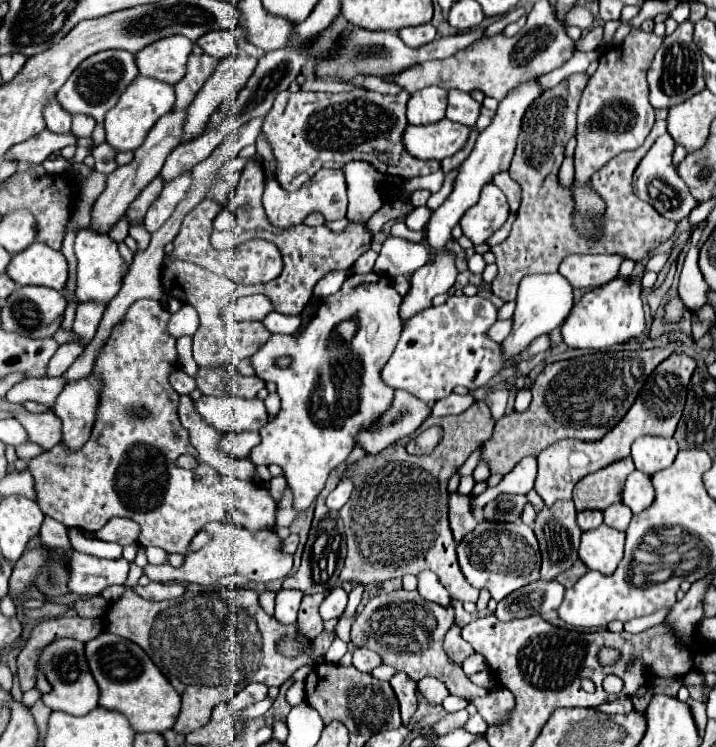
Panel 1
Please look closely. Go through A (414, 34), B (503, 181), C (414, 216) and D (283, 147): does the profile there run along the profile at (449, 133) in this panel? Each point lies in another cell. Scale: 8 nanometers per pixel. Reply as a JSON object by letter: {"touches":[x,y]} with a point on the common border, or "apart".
{"A":"apart","B":"apart","C":"apart","D":{"touches":[410,152]}}

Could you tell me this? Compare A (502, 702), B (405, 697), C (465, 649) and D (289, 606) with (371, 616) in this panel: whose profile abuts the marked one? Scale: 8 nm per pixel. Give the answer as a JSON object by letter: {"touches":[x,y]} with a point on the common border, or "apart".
{"A":{"touches":[481,697]},"B":{"touches":[407,674]},"C":{"touches":[444,649]},"D":"apart"}

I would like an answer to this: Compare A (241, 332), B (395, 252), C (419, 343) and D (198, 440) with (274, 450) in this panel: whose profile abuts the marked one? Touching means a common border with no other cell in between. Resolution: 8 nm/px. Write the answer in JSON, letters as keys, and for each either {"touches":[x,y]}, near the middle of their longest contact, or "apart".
{"A":{"touches":[262,346]},"B":{"touches":[383,275]},"C":{"touches":[388,359]},"D":{"touches":[251,461]}}

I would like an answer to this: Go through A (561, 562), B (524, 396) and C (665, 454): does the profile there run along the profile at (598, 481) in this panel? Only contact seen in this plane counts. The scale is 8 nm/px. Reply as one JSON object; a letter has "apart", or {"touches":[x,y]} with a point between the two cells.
{"A":{"touches":[574,505]},"B":"apart","C":{"touches":[633,462]}}

